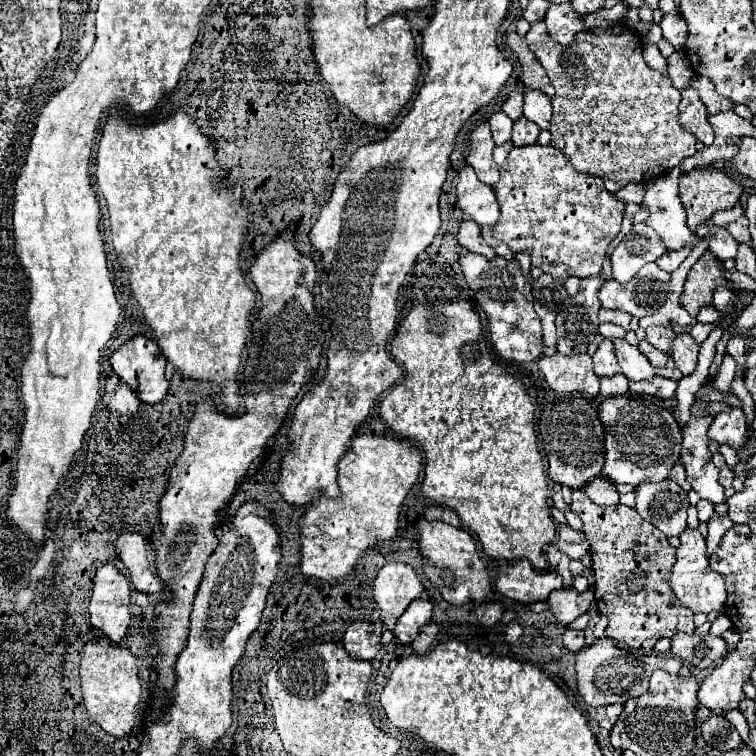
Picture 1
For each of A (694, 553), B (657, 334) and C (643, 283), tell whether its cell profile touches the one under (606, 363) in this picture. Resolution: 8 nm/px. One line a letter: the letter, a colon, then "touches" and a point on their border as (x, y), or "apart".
A: apart
B: apart
C: apart

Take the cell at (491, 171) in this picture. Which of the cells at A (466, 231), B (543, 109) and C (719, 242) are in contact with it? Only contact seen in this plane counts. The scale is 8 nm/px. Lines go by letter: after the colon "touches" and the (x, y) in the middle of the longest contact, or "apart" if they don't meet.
A: apart
B: apart
C: apart

